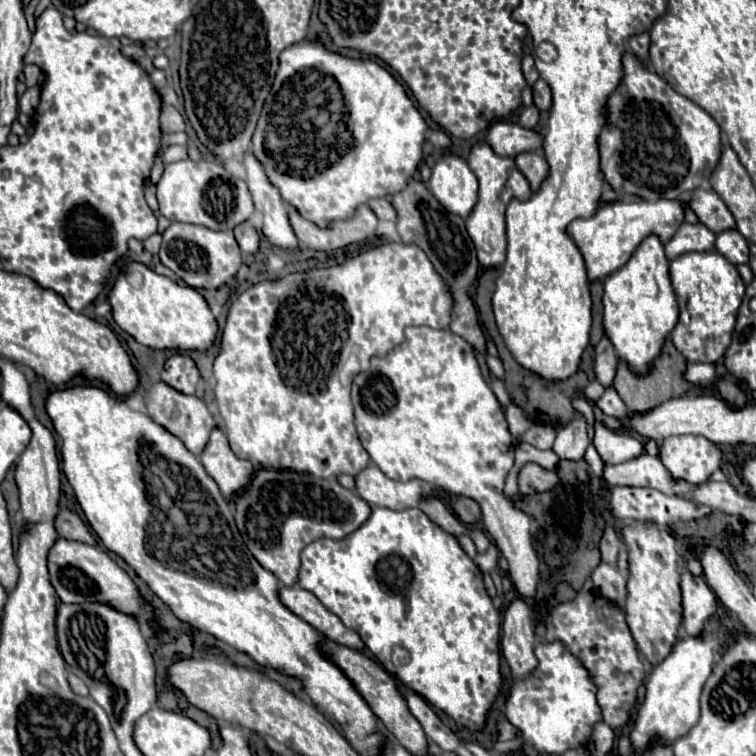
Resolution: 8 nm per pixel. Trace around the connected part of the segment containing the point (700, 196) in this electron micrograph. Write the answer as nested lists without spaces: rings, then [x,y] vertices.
[[[701,188],[693,190],[689,206],[699,216],[699,220],[709,230],[713,230],[715,234],[731,230],[731,228],[737,228],[733,214],[729,212],[729,208],[725,206],[725,202],[713,190],[711,192],[705,192]]]

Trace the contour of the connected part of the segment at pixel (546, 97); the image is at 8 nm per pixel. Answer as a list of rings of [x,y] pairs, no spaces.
[[[541,78],[533,84],[533,104],[539,110],[549,110],[551,108],[551,90],[549,90],[547,82],[541,80]]]

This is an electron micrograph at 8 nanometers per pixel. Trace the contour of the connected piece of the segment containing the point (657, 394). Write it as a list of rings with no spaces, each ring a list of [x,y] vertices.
[[[671,340],[665,342],[665,348],[661,352],[661,356],[655,360],[653,370],[647,376],[635,376],[627,364],[619,362],[617,368],[617,376],[615,376],[615,390],[621,396],[621,400],[625,402],[625,406],[629,408],[629,412],[639,412],[645,414],[651,408],[659,406],[661,402],[667,402],[671,398],[681,398],[687,396],[687,392],[693,388],[687,380],[685,380],[685,370],[687,370],[687,358],[673,346]]]

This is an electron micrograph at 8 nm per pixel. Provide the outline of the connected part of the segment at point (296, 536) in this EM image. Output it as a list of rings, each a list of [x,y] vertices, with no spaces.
[[[259,470],[251,484],[235,498],[235,524],[243,536],[243,542],[257,558],[257,562],[273,572],[285,586],[293,586],[299,574],[299,554],[303,546],[319,540],[341,540],[355,532],[371,516],[371,506],[353,490],[343,488],[337,480],[323,480],[309,474],[297,474],[291,470]]]

